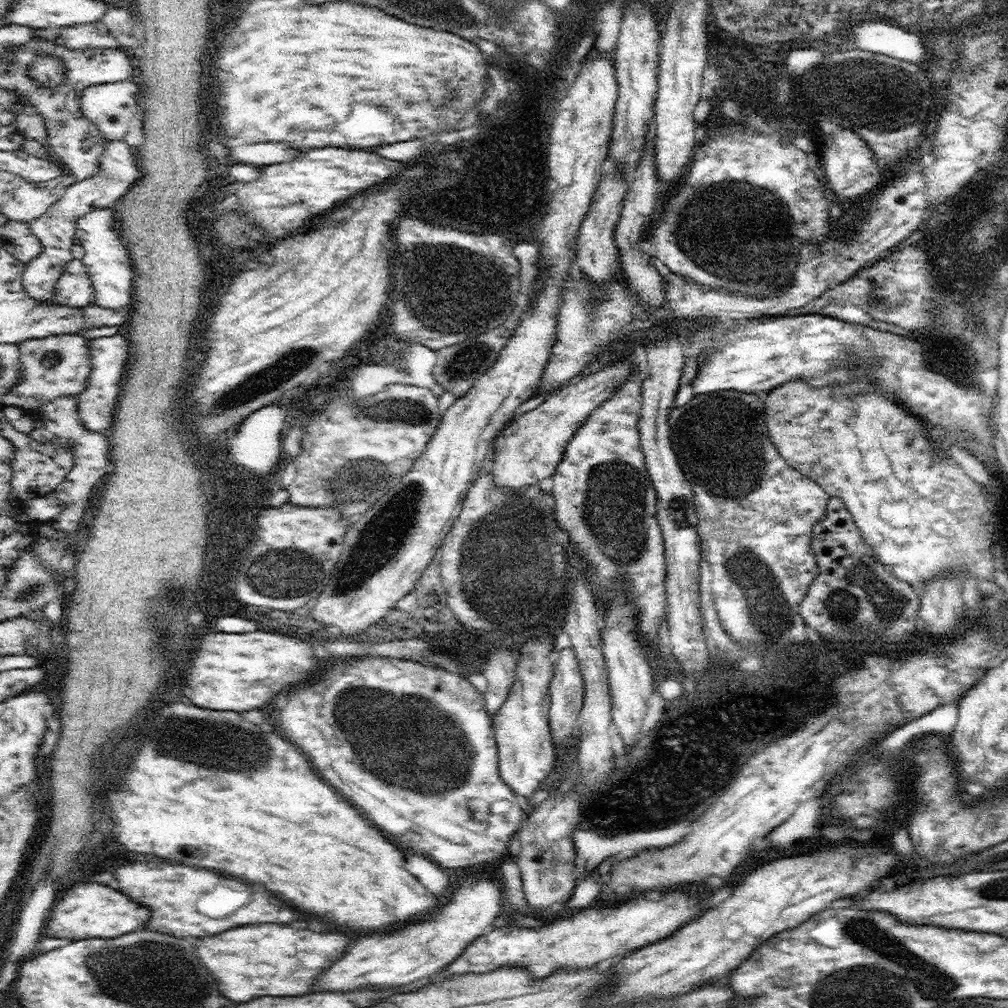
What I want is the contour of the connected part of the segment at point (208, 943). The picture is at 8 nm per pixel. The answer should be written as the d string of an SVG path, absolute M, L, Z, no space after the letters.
M245 924L227 932L207 936L195 948L203 966L219 980L219 992L233 1002L247 1002L259 996L303 996L311 990L319 972L327 970L347 950L345 934L317 934L293 930L287 924Z

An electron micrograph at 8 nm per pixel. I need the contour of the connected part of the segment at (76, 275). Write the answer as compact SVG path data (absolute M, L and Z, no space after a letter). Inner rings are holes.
M73 260L67 272L61 276L57 284L55 304L85 308L97 304L97 290L93 286L89 268L83 260Z

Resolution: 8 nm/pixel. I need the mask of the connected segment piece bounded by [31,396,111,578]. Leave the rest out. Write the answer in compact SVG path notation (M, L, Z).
M61 396L49 404L45 404L43 408L35 410L31 420L35 422L35 428L31 432L31 436L39 442L49 442L49 440L61 440L61 442L67 442L73 446L73 452L77 456L77 462L75 462L75 468L73 472L67 476L67 480L55 490L55 494L59 496L59 500L63 500L67 504L67 510L47 522L49 526L55 526L57 530L65 532L67 540L59 540L53 538L53 536L39 536L39 540L33 544L33 552L37 550L37 556L41 558L41 562L55 574L55 576L61 576L63 578L63 570L61 570L61 558L65 554L65 548L71 546L69 542L69 536L79 532L79 524L87 512L87 502L91 498L91 490L95 488L95 484L107 474L107 466L109 466L109 444L111 440L107 440L107 436L103 432L91 432L79 412L79 400L75 396Z

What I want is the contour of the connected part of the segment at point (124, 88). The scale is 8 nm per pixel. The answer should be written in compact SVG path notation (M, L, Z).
M125 80L113 84L93 84L81 94L81 112L99 126L109 142L129 136L129 124L137 116L139 84Z

